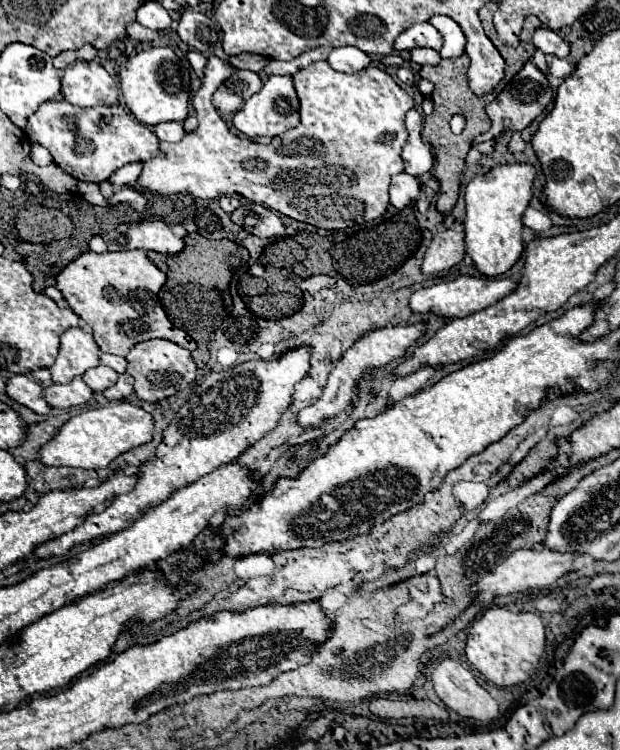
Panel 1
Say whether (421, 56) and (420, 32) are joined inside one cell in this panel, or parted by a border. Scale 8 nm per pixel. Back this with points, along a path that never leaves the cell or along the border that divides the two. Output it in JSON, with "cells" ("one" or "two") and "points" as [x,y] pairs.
{"cells":"two","points":[[410,52],[411,49],[416,49],[417,47],[429,47],[429,49],[434,49],[435,51],[439,52]]}

